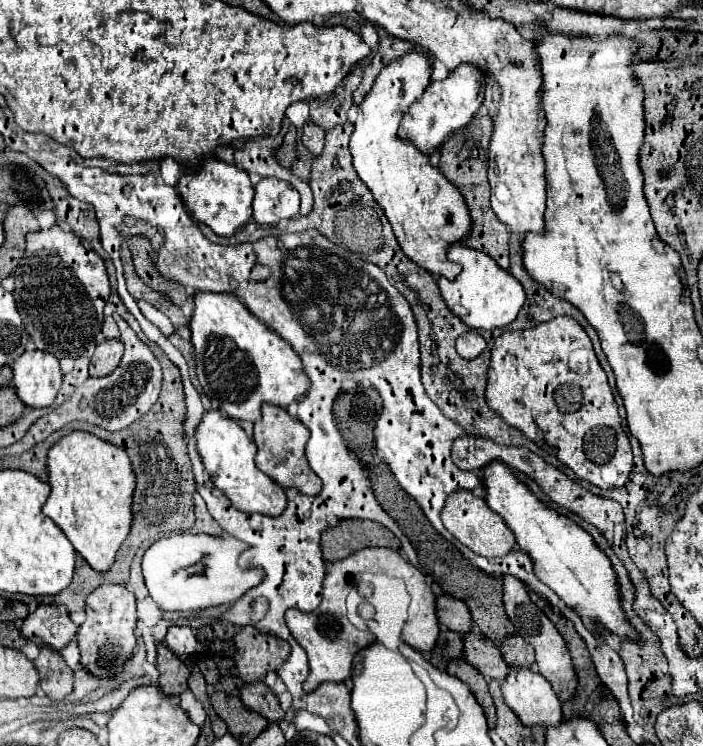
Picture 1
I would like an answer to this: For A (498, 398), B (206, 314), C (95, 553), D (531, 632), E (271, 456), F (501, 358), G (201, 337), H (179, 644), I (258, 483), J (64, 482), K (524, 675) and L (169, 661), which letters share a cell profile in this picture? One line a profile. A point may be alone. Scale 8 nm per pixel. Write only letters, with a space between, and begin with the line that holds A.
A F
B G
C J
D
E
H
I
K
L

